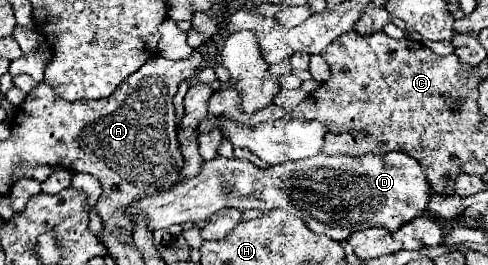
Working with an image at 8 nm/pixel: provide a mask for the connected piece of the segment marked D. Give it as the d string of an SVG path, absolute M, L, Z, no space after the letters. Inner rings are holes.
M388 152L384 158L370 154L362 158L318 154L270 168L258 168L252 162L238 158L230 160L216 156L214 160L204 162L194 178L176 184L170 192L134 200L126 208L126 216L134 226L140 220L146 220L148 228L156 232L172 224L206 222L224 208L238 208L242 212L252 208L262 212L284 208L300 216L314 234L326 234L342 242L358 228L382 226L396 232L408 220L422 216L430 202L430 194L432 188L426 172L414 158L402 152Z

